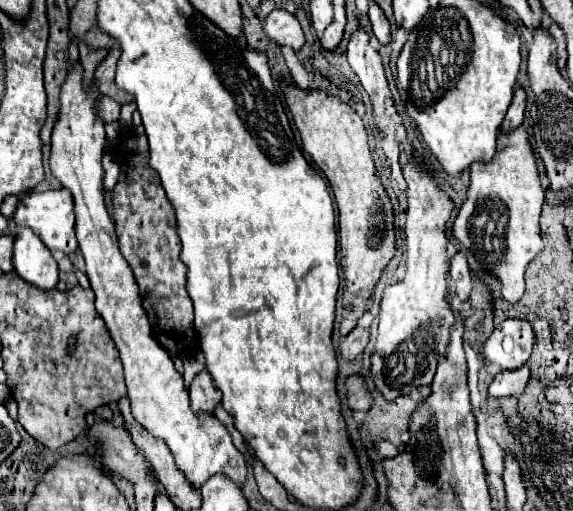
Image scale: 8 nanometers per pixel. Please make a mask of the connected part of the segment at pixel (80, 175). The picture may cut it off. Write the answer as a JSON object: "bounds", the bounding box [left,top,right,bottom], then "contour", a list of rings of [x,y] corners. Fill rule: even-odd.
{"bounds":[50,61,248,489],"contour":[[[78,61],[66,75],[60,91],[62,105],[52,133],[50,167],[52,175],[70,189],[76,203],[74,211],[78,243],[86,259],[90,285],[96,293],[96,311],[104,317],[108,331],[120,351],[132,415],[152,435],[164,439],[170,445],[176,467],[184,473],[186,481],[190,481],[194,489],[200,489],[212,475],[224,475],[242,489],[248,477],[244,455],[234,447],[230,433],[216,417],[198,417],[190,409],[190,399],[188,391],[184,389],[182,375],[174,369],[170,355],[156,341],[142,307],[134,273],[118,249],[114,223],[108,217],[102,191],[102,151],[106,143],[106,133],[96,107],[100,91],[96,89],[96,83],[92,83],[86,91],[82,81],[84,69]]]}

